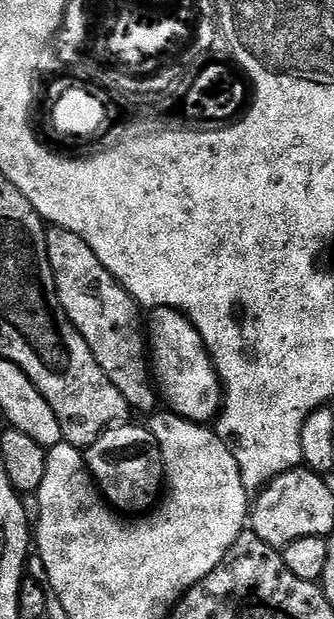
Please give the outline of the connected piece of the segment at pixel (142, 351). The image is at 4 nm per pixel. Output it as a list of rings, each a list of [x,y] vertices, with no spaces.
[[[47,228],[46,250],[48,263],[54,272],[58,302],[62,304],[66,317],[74,324],[76,331],[84,335],[84,343],[88,343],[92,355],[96,355],[96,363],[100,363],[104,375],[108,375],[108,379],[116,383],[116,391],[124,395],[135,414],[153,414],[159,408],[160,397],[152,380],[152,366],[148,360],[148,337],[144,332],[144,317],[138,302],[132,299],[132,295],[128,295],[128,291],[108,272],[104,263],[96,259],[92,247],[88,247],[88,243],[80,239],[80,235],[72,235],[72,231],[67,229]]]

